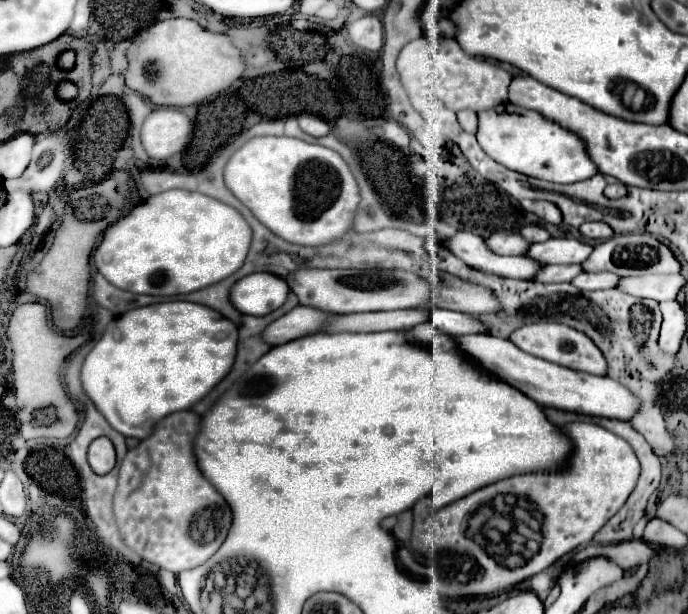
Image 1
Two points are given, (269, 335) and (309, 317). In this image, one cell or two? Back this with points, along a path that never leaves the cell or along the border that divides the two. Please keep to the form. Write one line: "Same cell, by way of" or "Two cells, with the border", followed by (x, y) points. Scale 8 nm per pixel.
Same cell, by way of (289, 330)

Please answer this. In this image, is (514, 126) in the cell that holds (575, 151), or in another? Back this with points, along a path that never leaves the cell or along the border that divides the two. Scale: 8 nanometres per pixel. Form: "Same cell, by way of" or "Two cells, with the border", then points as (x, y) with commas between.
Same cell, by way of (557, 140)

